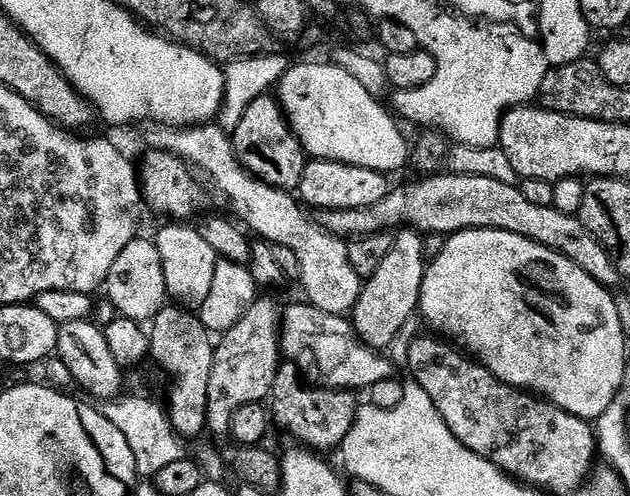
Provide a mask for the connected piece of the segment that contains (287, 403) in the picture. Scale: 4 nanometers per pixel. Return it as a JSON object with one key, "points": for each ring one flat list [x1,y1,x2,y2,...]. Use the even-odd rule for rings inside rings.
{"points":[[283,362,278,368,276,377,270,386,268,396,268,410,273,426,287,431,301,446,313,449,318,453,326,453,329,447,341,448,344,437,352,429,358,418,359,400,356,401,355,392,339,391,337,387,317,385,309,387,298,376,298,367,294,363]]}

